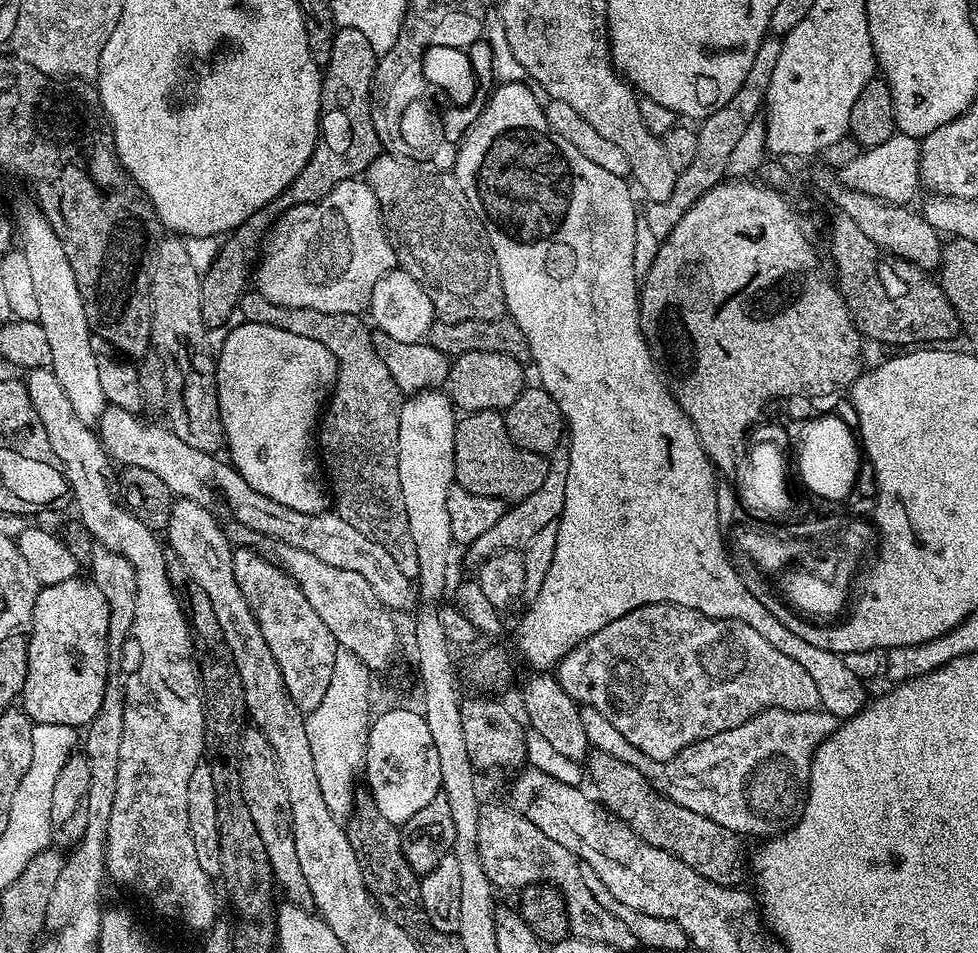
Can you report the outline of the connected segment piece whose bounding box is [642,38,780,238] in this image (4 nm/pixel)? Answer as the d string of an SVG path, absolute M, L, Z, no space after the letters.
M764 39L760 43L760 49L754 58L754 66L750 66L750 74L746 74L746 82L742 82L738 94L734 94L734 98L730 98L730 102L726 102L726 106L722 106L714 114L703 117L701 124L704 125L698 128L696 132L697 152L694 154L693 161L685 169L678 172L676 185L670 194L670 198L666 198L666 202L649 203L647 205L648 213L645 216L643 213L643 223L644 220L648 223L649 230L657 238L663 238L672 233L676 223L683 218L686 210L692 208L695 200L702 193L707 192L708 189L725 179L728 171L730 150L734 150L734 142L738 142L738 138L742 138L746 126L757 119L756 111L759 108L761 111L762 105L765 103L768 87L770 86L770 78L774 74L774 62L778 62L779 53L779 39Z

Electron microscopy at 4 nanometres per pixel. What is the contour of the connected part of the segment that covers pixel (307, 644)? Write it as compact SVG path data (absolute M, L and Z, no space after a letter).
M240 546L232 553L234 562L234 578L238 578L238 586L258 622L262 632L262 638L266 640L266 646L270 648L270 654L274 656L274 662L278 662L278 670L282 672L284 685L290 694L290 698L299 706L300 711L307 714L312 712L326 698L326 686L330 686L334 674L334 662L336 661L336 649L338 647L332 631L318 618L314 606L306 602L306 594L290 578L287 572L279 564L268 560L256 553L252 546Z

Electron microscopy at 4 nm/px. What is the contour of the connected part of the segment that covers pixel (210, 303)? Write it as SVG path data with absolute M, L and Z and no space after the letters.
M337 27L334 50L331 51L330 62L323 69L320 82L320 130L316 148L306 166L302 166L298 178L294 178L285 192L278 194L266 206L250 214L246 222L227 233L218 250L218 258L214 258L214 266L200 276L200 305L205 325L229 323L233 308L239 305L240 297L249 287L265 229L292 205L313 204L315 200L330 194L334 186L363 177L370 162L381 155L381 140L375 132L370 103L377 59L377 52L359 30Z

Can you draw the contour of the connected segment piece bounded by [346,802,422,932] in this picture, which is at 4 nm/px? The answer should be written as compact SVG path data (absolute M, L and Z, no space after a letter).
M365 802L353 807L346 820L346 831L350 846L358 858L366 890L376 899L377 906L386 914L386 918L390 918L390 922L402 926L402 930L412 932L416 919L421 919L422 916L420 886L417 873L412 871L402 854L399 827L382 818L375 804Z

